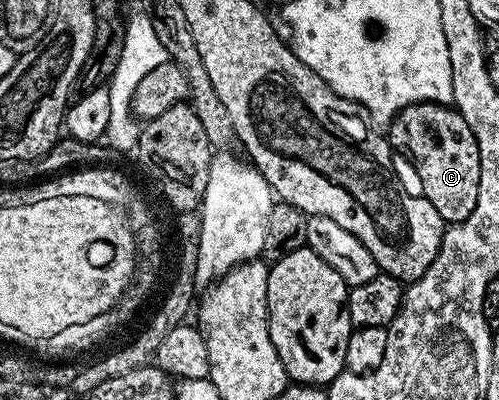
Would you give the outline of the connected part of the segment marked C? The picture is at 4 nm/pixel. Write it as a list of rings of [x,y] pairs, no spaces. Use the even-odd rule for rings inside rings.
[[[413,103],[394,116],[388,128],[388,142],[395,152],[403,151],[410,158],[418,179],[422,182],[421,194],[440,213],[443,224],[459,223],[476,209],[476,193],[480,193],[480,153],[468,121],[453,106],[441,103]]]

